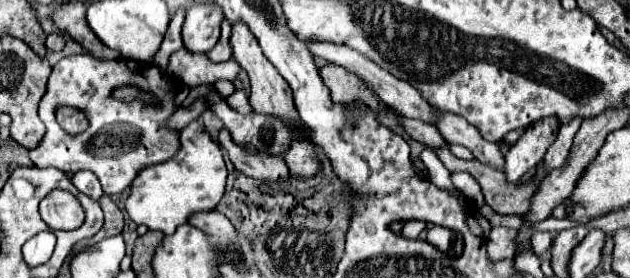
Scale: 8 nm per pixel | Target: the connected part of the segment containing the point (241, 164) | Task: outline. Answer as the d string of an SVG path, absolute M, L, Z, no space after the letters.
M228 129L220 133L220 145L228 151L228 157L234 163L234 167L246 177L252 177L262 183L278 183L288 179L288 167L280 157L272 157L264 153L260 155L246 153L246 149L236 147L236 143L232 143Z

